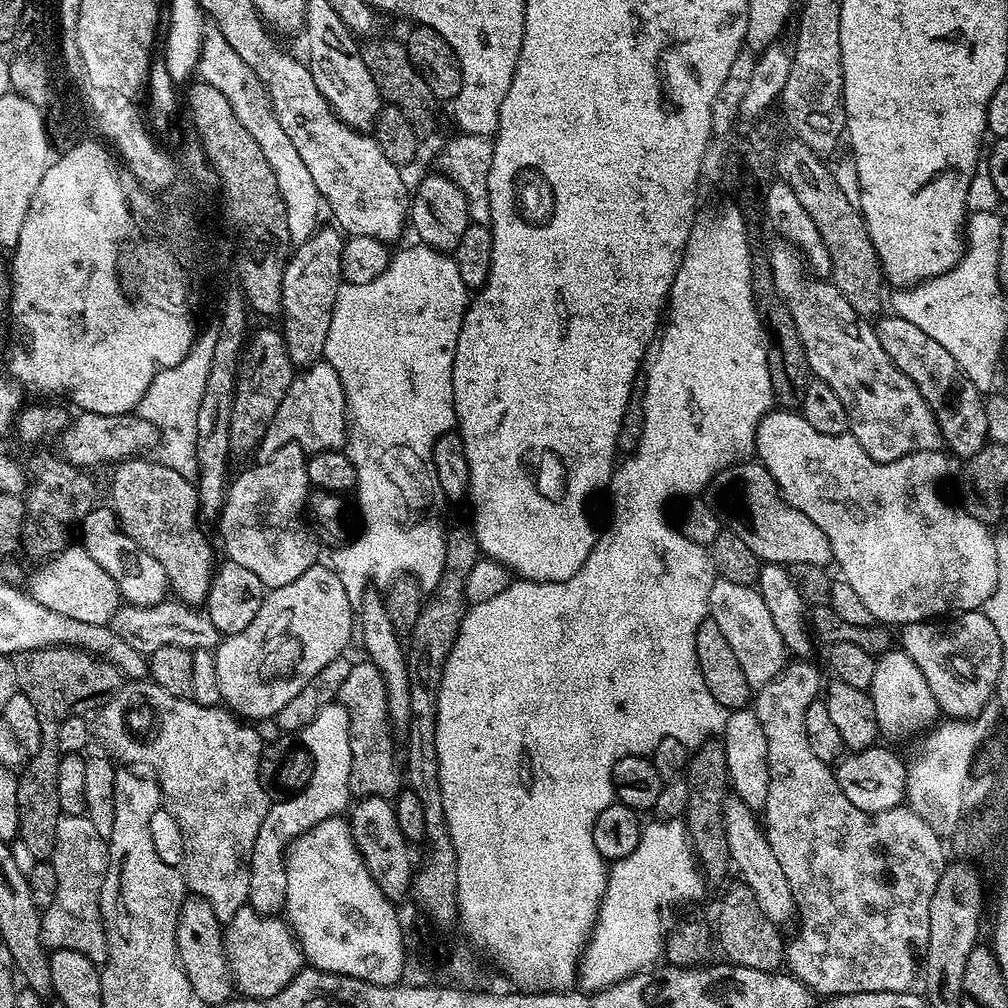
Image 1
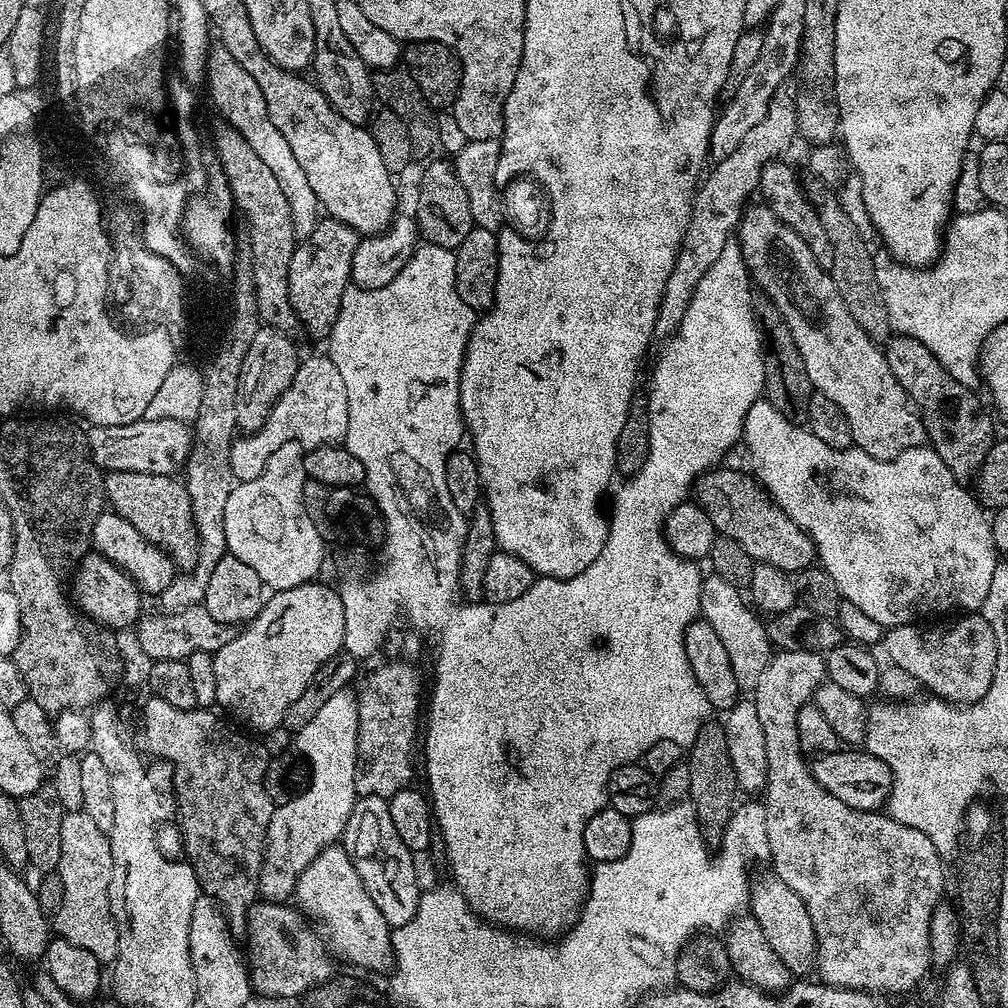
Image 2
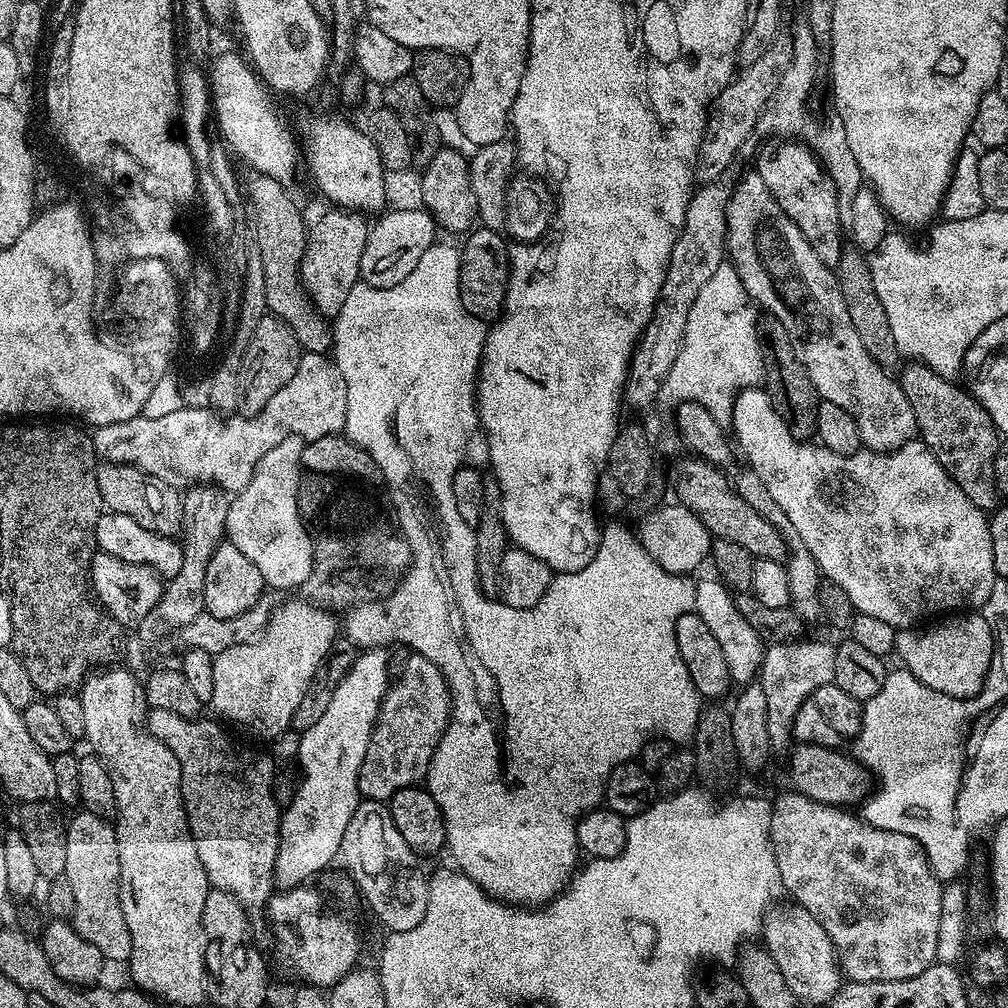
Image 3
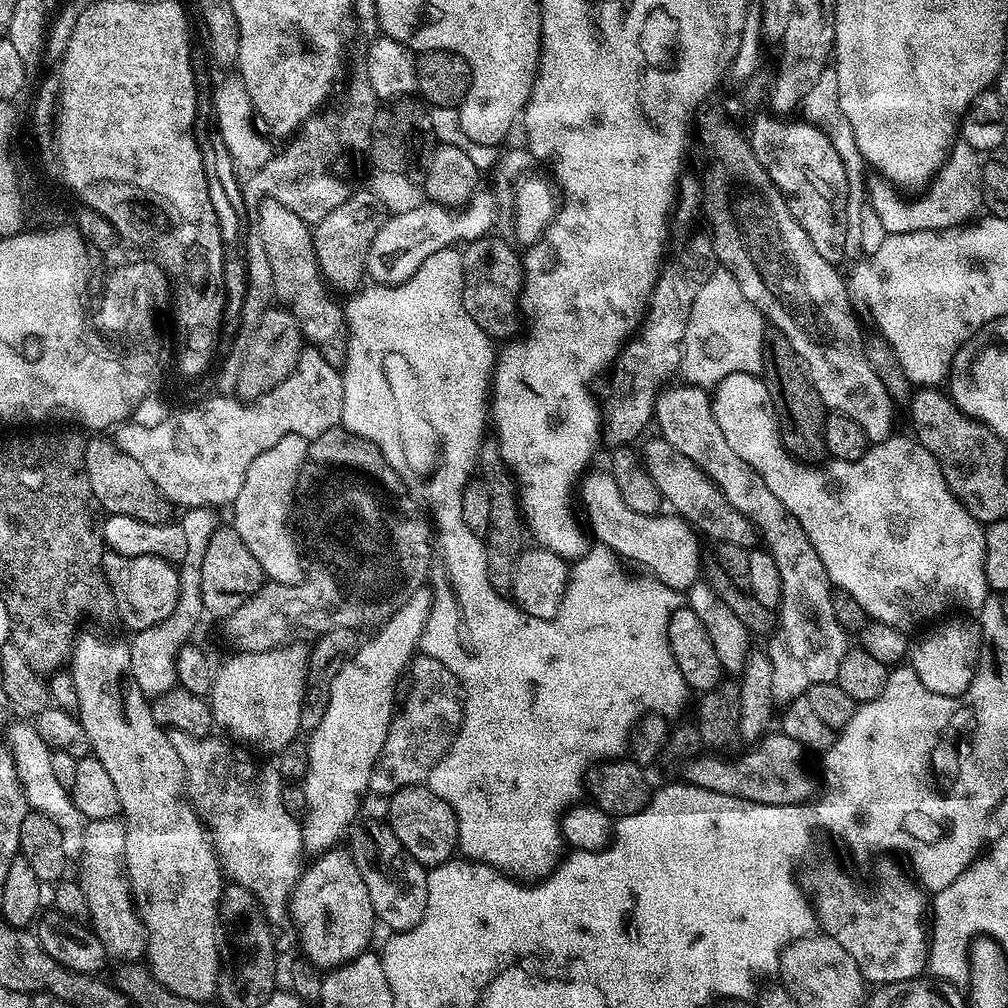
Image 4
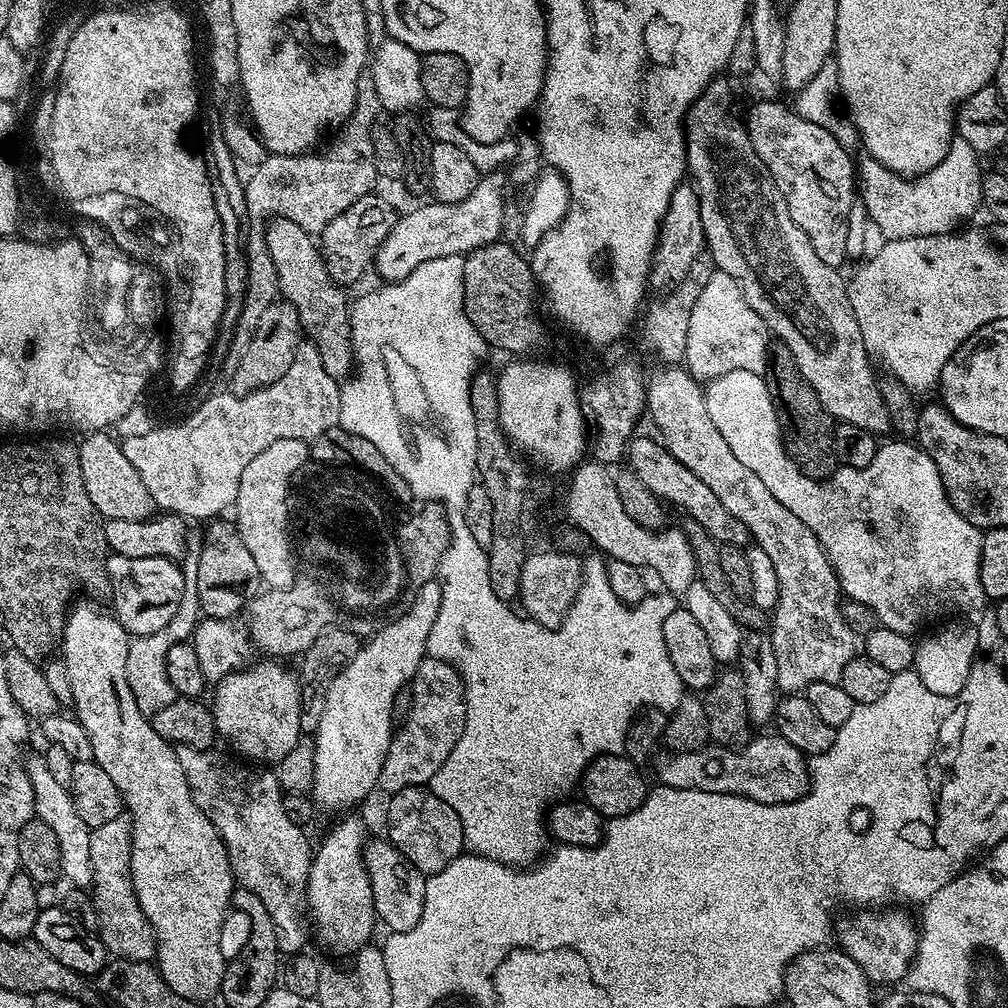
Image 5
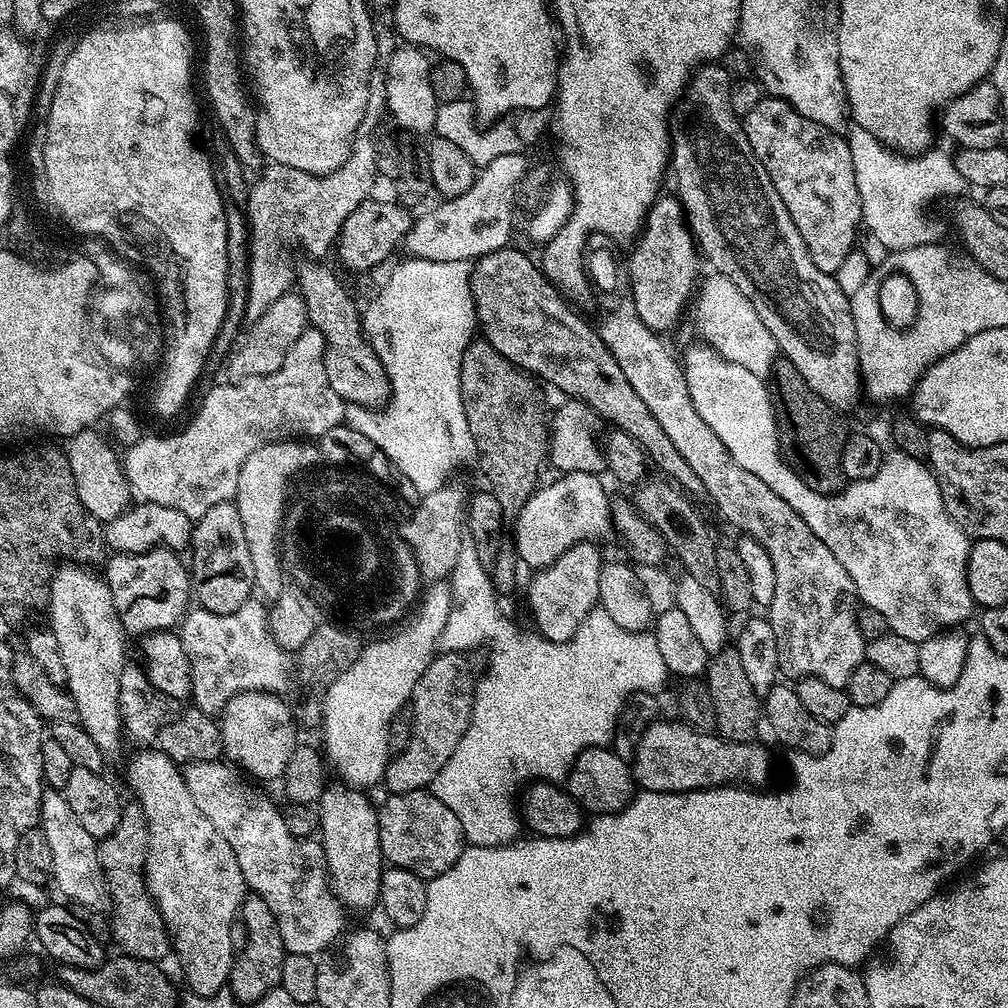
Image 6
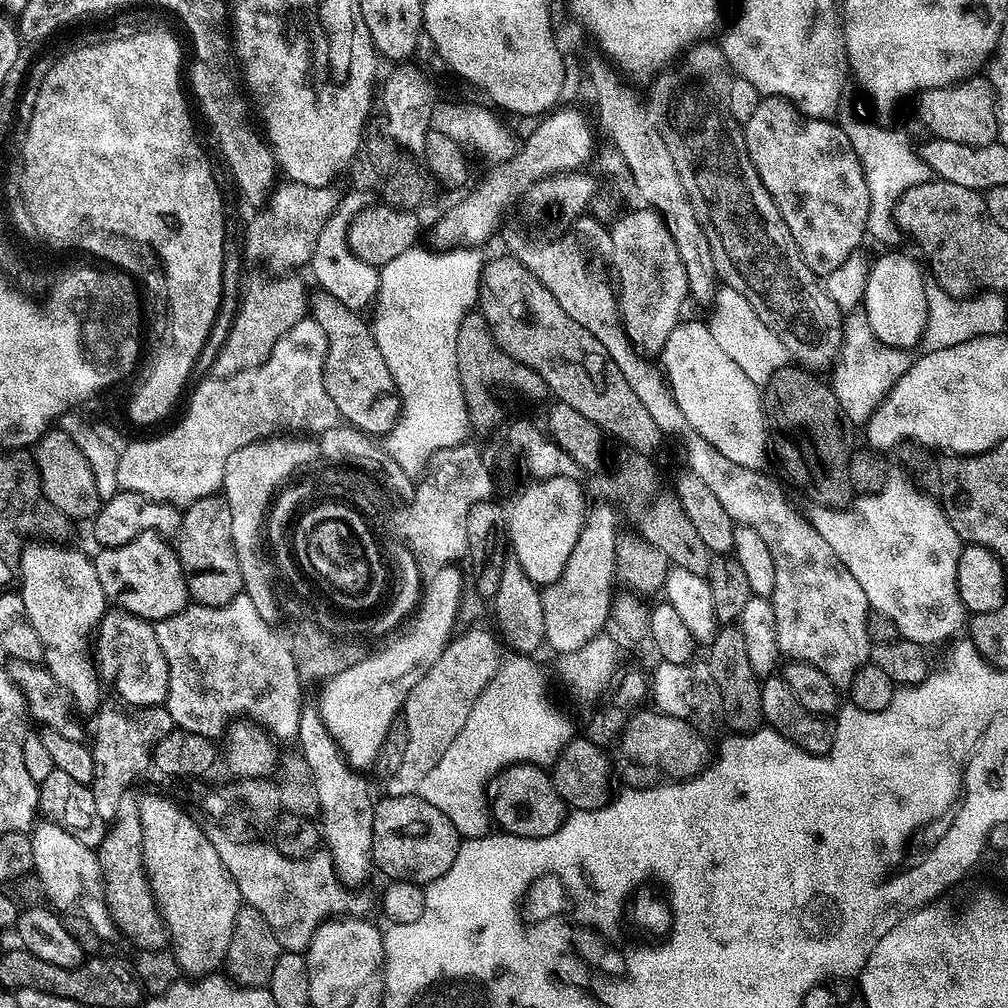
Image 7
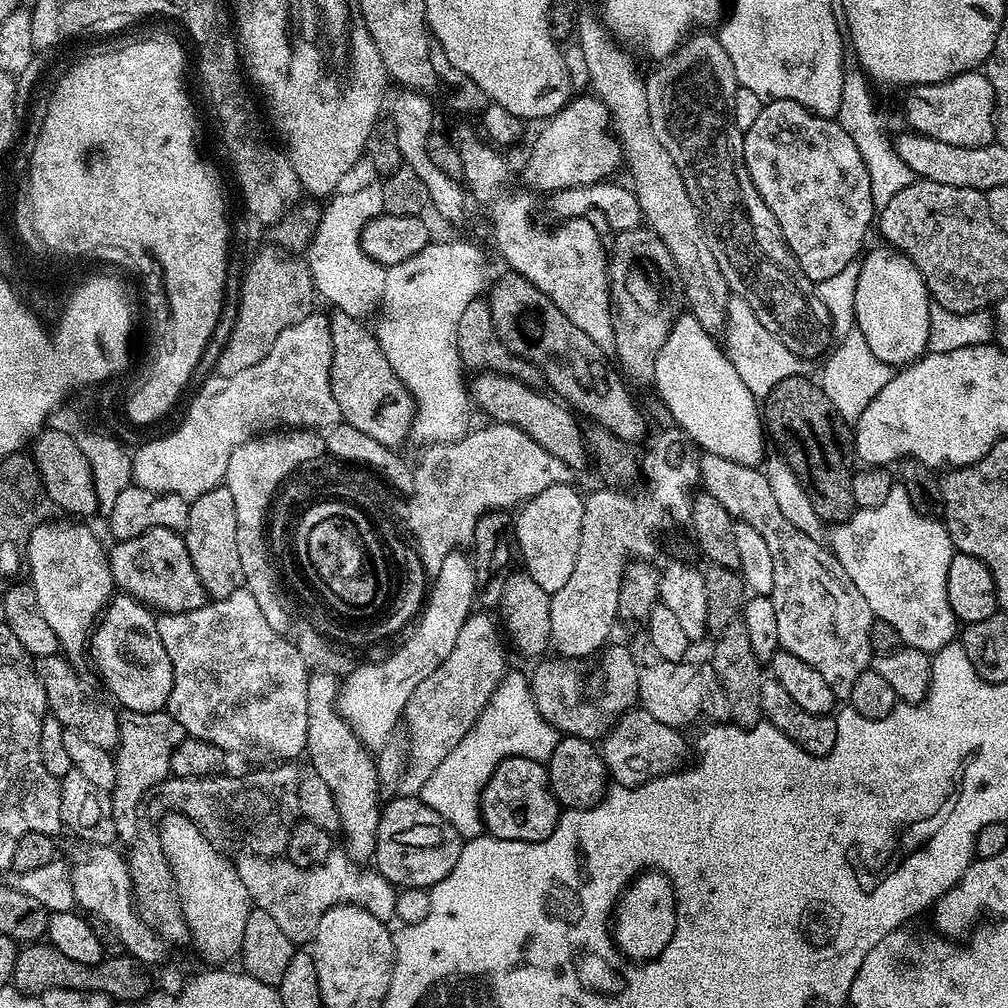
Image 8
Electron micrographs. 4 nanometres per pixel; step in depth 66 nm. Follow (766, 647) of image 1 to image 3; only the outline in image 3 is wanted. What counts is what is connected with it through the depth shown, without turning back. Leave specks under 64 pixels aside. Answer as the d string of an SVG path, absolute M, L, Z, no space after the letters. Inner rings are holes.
M719 578L711 579L695 581L694 611L700 615L702 622L706 622L706 627L714 634L718 646L722 646L722 654L726 657L726 670L730 670L733 685L751 684L760 675L760 663L764 660L766 644L739 613L736 608L736 597L728 585Z

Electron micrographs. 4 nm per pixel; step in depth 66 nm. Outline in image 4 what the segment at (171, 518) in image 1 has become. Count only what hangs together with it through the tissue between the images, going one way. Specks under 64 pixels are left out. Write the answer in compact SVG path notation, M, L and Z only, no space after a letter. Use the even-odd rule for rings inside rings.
M91 438L84 451L85 475L91 482L95 498L101 509L113 516L138 518L144 522L163 524L169 521L170 502L161 494L138 460L117 448L113 441Z

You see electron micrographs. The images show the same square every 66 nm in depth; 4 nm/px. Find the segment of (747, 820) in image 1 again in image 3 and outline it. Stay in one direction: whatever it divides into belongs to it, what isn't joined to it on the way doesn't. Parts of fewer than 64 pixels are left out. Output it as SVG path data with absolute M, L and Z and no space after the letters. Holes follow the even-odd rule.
M777 907L764 917L763 947L782 970L786 984L790 986L790 990L794 990L797 1001L804 1003L805 1000L808 1004L827 1005L842 987L842 973L840 962L836 958L836 947L834 942L830 942L830 934L822 930L822 925L805 908L791 907Z

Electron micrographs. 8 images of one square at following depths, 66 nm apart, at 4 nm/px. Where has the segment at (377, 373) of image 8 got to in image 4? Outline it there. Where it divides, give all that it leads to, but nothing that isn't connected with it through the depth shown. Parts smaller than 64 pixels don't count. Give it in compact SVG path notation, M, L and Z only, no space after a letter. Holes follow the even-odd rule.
M271 198L259 201L254 212L254 222L255 218L254 232L260 237L262 250L266 250L266 262L270 262L275 299L296 319L300 335L318 350L318 354L322 354L322 358L326 358L326 362L343 365L348 327L344 322L343 307L332 301L333 293L320 274L312 245L313 229L305 220L298 218L294 210Z

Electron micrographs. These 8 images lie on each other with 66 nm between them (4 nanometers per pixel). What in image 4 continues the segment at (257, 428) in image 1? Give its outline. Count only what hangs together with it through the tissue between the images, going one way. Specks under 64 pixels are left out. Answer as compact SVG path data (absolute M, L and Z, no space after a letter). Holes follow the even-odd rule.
M282 306L268 308L266 314L262 314L262 318L258 318L258 322L251 325L249 332L252 333L246 336L244 353L242 354L242 370L238 370L238 386L235 395L245 402L254 402L270 390L274 390L274 386L286 382L286 378L290 378L290 374L296 371L300 361L300 351L306 346L306 341L300 335L300 327L296 319Z

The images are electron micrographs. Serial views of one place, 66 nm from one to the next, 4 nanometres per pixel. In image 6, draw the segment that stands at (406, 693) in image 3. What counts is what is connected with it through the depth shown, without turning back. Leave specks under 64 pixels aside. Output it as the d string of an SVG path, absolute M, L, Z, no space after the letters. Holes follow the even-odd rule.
M441 651L433 656L430 666L426 666L422 678L418 678L410 701L413 708L412 736L404 750L397 751L389 759L388 769L384 771L382 784L383 787L388 787L389 793L409 792L419 788L427 789L438 774L438 770L442 770L442 766L446 766L450 754L454 754L458 742L462 742L462 734L466 734L466 726L472 717L472 695L476 692L478 679L478 672L472 669L472 664L468 660L471 659L459 652Z

